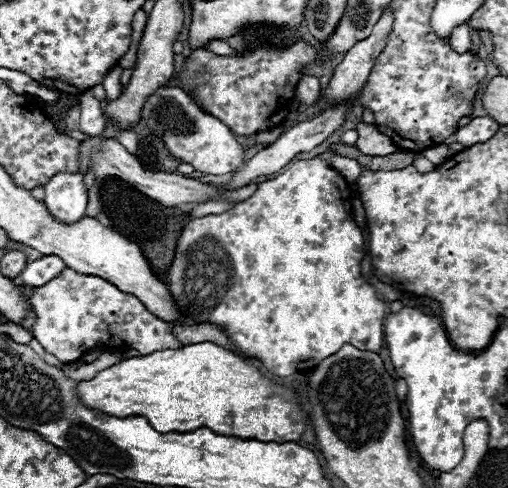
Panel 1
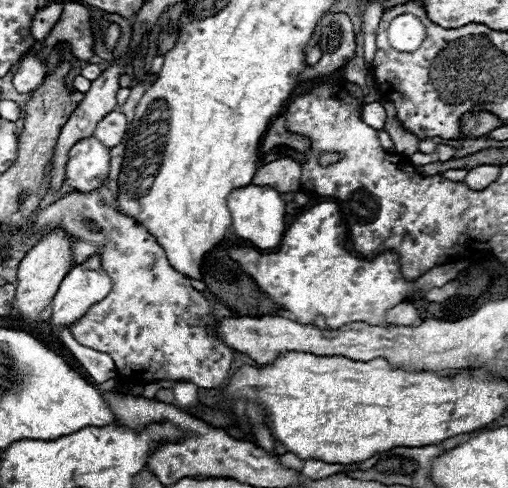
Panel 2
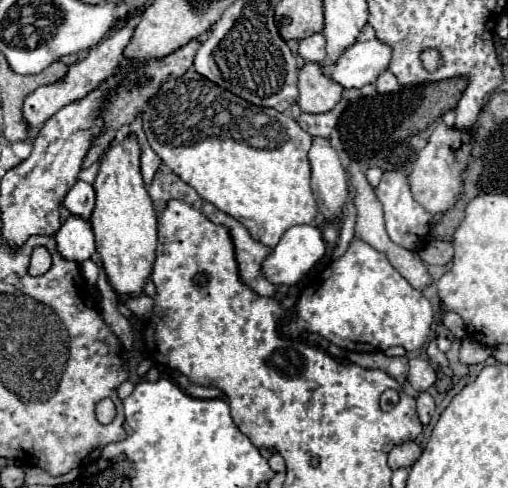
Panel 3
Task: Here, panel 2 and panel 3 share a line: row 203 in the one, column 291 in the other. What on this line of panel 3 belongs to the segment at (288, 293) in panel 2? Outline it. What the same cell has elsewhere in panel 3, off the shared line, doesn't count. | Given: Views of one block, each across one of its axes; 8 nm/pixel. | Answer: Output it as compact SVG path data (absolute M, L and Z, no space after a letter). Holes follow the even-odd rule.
M352 240L346 254L338 260L334 260L314 284L304 288L300 294L300 300L296 304L296 318L282 328L282 333L287 337L296 337L298 332L308 330L308 332L318 332L320 336L328 338L340 348L346 350L356 350L356 352L374 352L380 350L384 352L390 346L404 346L406 350L420 350L430 334L430 324L432 324L432 306L428 298L416 288L412 288L406 278L402 278L388 258L374 250L372 246Z

